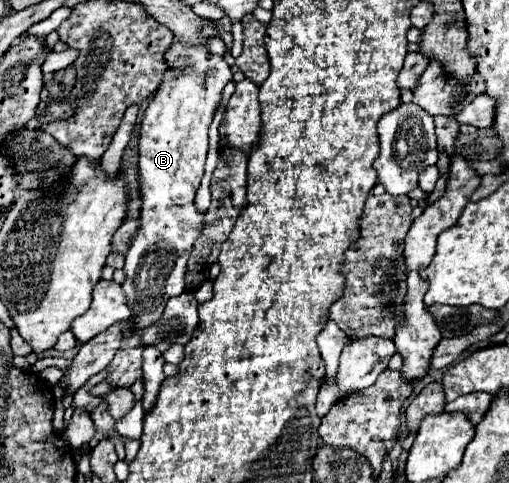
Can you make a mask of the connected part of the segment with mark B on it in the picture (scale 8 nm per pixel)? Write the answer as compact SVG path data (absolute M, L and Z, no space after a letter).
M206 20L202 26L202 40L194 44L186 42L174 42L170 50L166 50L166 72L162 78L162 84L154 98L150 100L148 110L144 112L144 120L140 124L140 194L142 194L142 214L140 214L140 230L132 240L130 250L126 252L126 282L122 284L124 294L128 298L128 306L132 308L134 316L130 322L134 322L134 332L126 344L116 352L112 364L108 366L110 376L106 382L114 386L132 386L136 380L142 378L142 346L140 346L140 336L138 332L146 326L152 326L154 322L160 320L166 302L174 296L180 296L184 292L184 274L186 274L186 262L190 256L190 250L196 242L196 238L202 232L202 218L196 210L194 204L194 194L200 186L200 180L204 176L204 162L208 154L208 128L214 118L214 112L220 104L222 90L224 86L232 80L232 70L224 56L214 56L210 54L206 42L210 38L216 38L220 32L216 30L212 20Z

